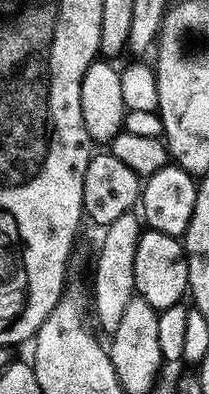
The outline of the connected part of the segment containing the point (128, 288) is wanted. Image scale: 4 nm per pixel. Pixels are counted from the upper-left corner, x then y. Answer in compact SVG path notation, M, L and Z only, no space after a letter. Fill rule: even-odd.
M136 212L115 219L115 223L104 226L101 246L97 249L97 266L93 269L93 293L91 289L91 313L101 324L100 332L112 335L119 327L123 310L136 294L135 287L135 247L143 232L143 222Z

